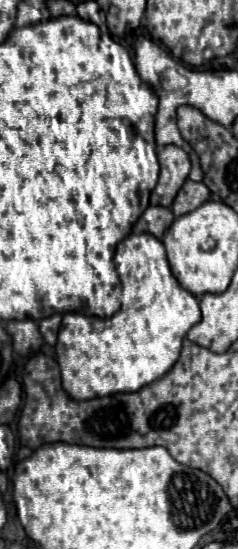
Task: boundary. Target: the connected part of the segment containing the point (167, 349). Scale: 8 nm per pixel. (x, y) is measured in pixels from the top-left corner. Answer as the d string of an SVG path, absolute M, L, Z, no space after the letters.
M144 232L126 236L116 248L116 270L122 282L122 306L110 318L68 312L56 342L62 386L72 400L92 400L116 392L136 392L162 378L178 360L182 340L200 322L194 294L184 290L170 272L164 244Z

